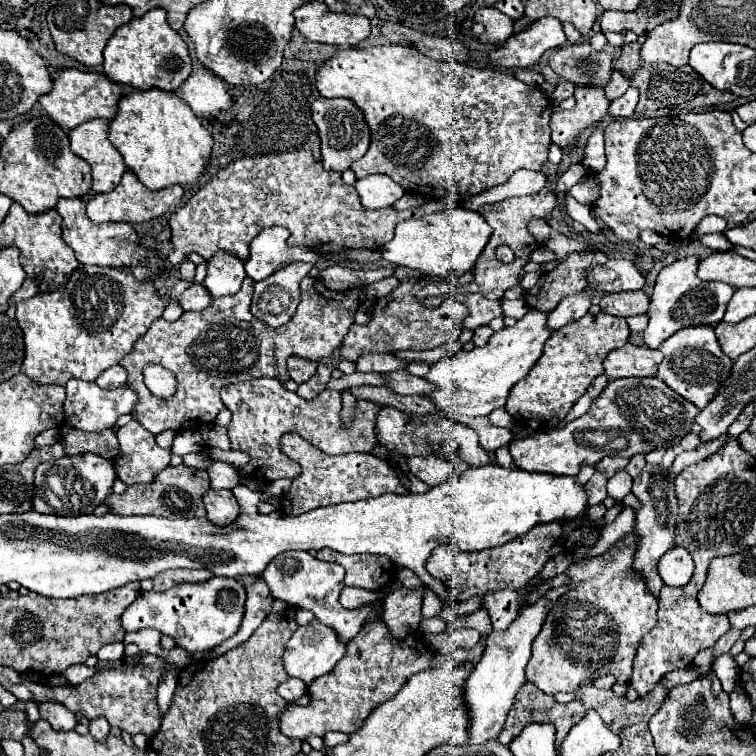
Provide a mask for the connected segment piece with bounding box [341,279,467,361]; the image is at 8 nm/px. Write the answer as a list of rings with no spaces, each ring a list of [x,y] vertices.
[[[401,279],[401,285],[395,291],[375,301],[373,319],[369,325],[355,325],[355,323],[351,325],[351,331],[343,339],[341,357],[357,361],[357,357],[367,351],[381,351],[381,353],[393,353],[397,349],[423,351],[423,349],[435,349],[447,341],[455,341],[461,333],[461,321],[465,319],[467,309],[451,299],[443,301],[435,309],[427,309],[423,305],[427,297],[433,297],[433,283],[429,281],[411,283]]]

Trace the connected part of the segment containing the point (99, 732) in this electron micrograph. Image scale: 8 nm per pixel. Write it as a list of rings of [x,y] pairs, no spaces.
[[[103,717],[93,719],[93,721],[89,723],[89,733],[91,733],[97,741],[105,741],[105,739],[109,737],[109,729],[111,729],[111,725],[109,725],[107,719],[103,719]]]

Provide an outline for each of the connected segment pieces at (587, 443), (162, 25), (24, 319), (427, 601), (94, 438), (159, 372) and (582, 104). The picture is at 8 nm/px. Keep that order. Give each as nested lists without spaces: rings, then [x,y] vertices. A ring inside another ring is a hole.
[[[627,377],[627,379],[615,379],[611,381],[601,395],[591,403],[589,411],[581,415],[579,419],[567,423],[563,429],[551,429],[543,433],[535,433],[527,439],[517,439],[509,445],[509,451],[513,455],[513,461],[519,469],[535,473],[551,473],[551,475],[577,475],[583,465],[595,465],[607,455],[619,455],[619,457],[633,457],[637,453],[647,455],[653,449],[669,449],[677,447],[679,441],[691,431],[693,419],[699,413],[699,409],[683,399],[679,393],[675,393],[671,387],[667,387],[657,377]]]
[[[155,7],[143,17],[135,17],[115,31],[103,51],[105,75],[115,83],[125,83],[135,89],[159,87],[165,91],[175,91],[191,75],[193,63],[189,57],[189,47],[185,39],[169,27],[167,11]]]
[[[81,265],[71,273],[63,287],[45,291],[27,301],[15,303],[17,323],[25,335],[25,361],[23,373],[35,383],[55,383],[65,385],[69,379],[95,381],[101,371],[117,365],[125,353],[131,351],[135,339],[139,339],[149,325],[163,315],[165,301],[157,293],[151,281],[137,281],[129,269]]]
[[[427,589],[427,597],[423,599],[423,617],[439,617],[441,611],[443,611],[443,603],[431,589]]]
[[[73,429],[61,437],[61,443],[65,445],[67,455],[97,453],[105,459],[115,459],[119,453],[117,435],[113,429],[103,429],[103,431],[95,431],[95,433]]]
[[[147,365],[145,367],[145,385],[155,393],[157,397],[171,397],[175,393],[175,375],[171,371],[159,367],[159,365]]]
[[[581,85],[575,89],[575,99],[577,99],[577,105],[571,111],[555,109],[551,115],[553,143],[549,143],[547,153],[549,153],[549,161],[555,165],[559,165],[563,157],[561,149],[569,147],[585,127],[601,121],[609,109],[609,99],[605,97],[603,87]]]

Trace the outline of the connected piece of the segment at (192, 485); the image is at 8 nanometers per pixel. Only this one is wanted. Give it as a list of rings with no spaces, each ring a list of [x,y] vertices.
[[[187,465],[165,467],[151,483],[135,483],[125,493],[109,493],[105,505],[111,507],[113,515],[159,515],[159,517],[203,517],[205,507],[201,501],[203,491],[209,489],[209,475],[203,469]]]

